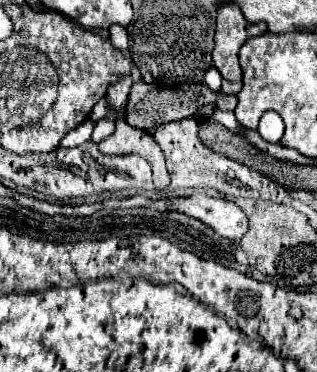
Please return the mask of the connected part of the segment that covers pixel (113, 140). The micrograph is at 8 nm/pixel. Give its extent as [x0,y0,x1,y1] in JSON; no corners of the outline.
[98,118,170,190]

